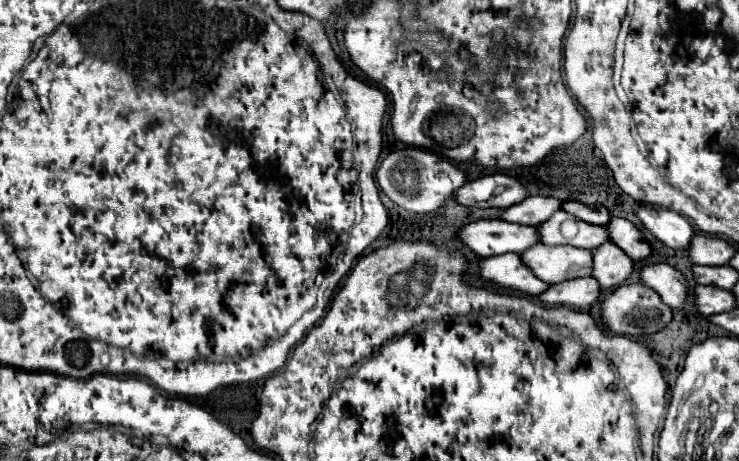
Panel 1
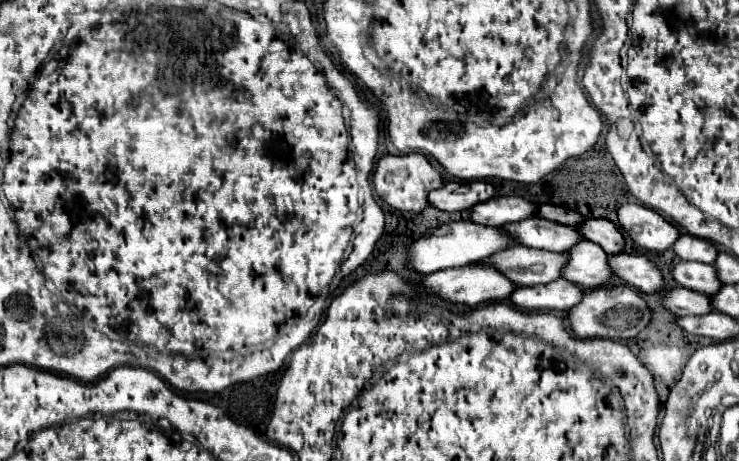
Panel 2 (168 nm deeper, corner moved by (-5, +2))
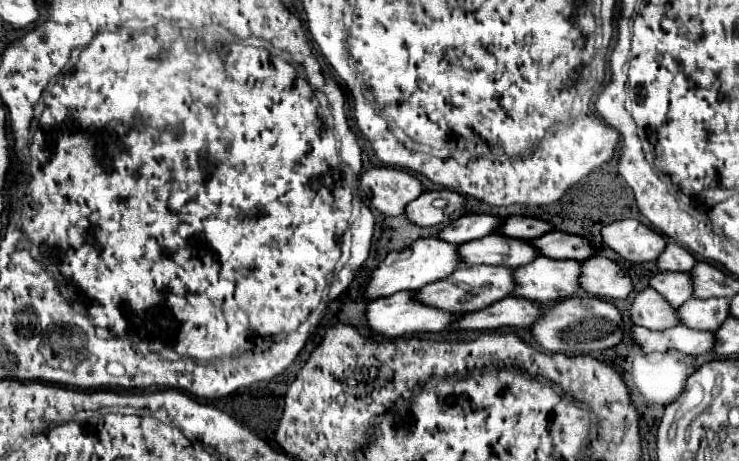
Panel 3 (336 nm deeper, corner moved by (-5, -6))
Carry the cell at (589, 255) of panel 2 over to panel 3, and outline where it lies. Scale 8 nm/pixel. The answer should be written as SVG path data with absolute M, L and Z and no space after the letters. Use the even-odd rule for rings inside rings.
M534 258L530 264L514 270L514 290L510 296L530 302L556 302L578 292L578 262L550 262Z

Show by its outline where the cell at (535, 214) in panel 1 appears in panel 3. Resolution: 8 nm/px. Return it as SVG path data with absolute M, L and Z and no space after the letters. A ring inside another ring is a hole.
M468 214L468 216L462 216L462 218L450 222L446 228L442 228L436 234L436 238L460 246L462 242L484 238L486 234L494 232L494 226L498 226L498 222L502 222L502 220L488 216L488 214Z

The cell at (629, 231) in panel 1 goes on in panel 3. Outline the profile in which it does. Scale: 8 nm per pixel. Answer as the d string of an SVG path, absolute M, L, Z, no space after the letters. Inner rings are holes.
M546 232L540 238L532 238L530 244L536 248L536 252L540 256L552 258L552 260L580 260L582 258L590 258L594 254L594 248L576 234L568 234L568 232Z

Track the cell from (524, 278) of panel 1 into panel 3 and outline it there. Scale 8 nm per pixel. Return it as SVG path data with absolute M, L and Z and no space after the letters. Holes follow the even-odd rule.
M402 292L402 294L392 294L388 298L378 298L368 304L364 310L366 316L366 326L372 332L372 336L386 336L386 338L410 338L416 334L424 332L440 332L444 330L454 318L460 318L462 314L442 314L440 310L430 310L430 306L418 306L410 298L414 292Z

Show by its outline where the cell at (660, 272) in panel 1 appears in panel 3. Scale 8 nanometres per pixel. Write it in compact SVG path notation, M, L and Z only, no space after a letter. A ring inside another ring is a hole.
M592 256L582 262L580 290L602 300L628 298L632 292L632 278L624 268L604 256Z

